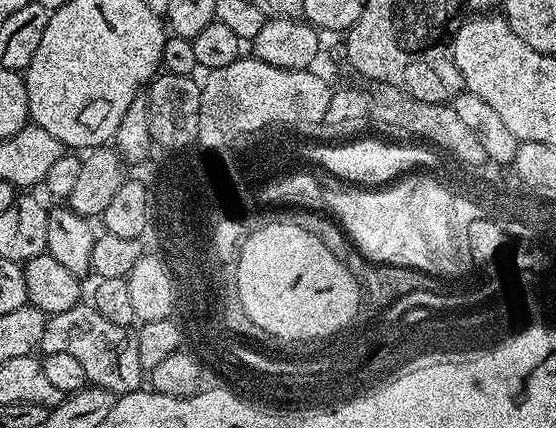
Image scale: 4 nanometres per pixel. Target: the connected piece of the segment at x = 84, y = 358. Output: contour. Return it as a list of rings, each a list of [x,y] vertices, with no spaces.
[[[78,304],[67,311],[48,315],[39,350],[42,355],[67,352],[70,356],[75,356],[83,372],[87,372],[87,383],[110,390],[114,396],[142,389],[143,371],[139,364],[136,333],[128,326],[113,324],[92,304]]]

